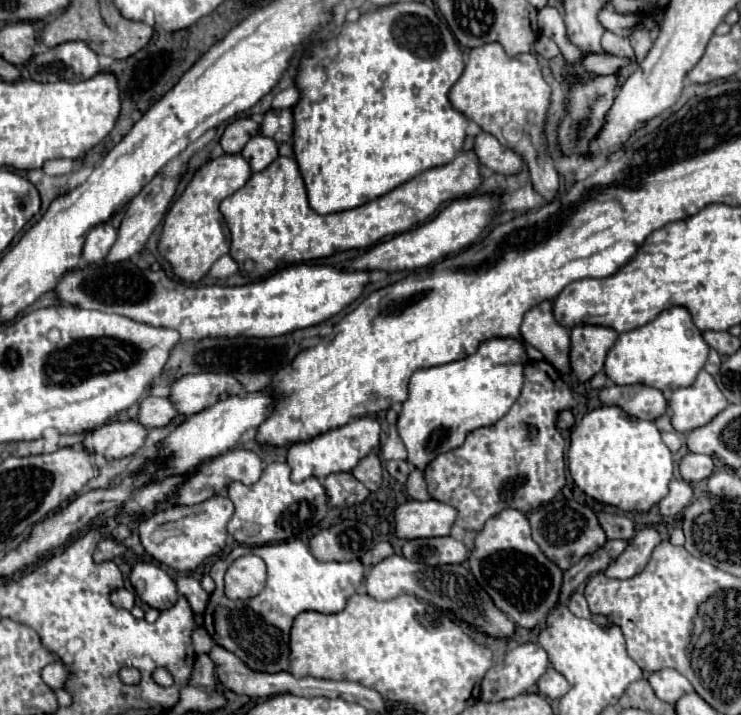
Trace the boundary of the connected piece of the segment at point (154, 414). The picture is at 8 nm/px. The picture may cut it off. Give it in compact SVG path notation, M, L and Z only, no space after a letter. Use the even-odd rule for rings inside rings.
M147 396L139 408L139 422L143 426L167 426L179 412L169 396Z

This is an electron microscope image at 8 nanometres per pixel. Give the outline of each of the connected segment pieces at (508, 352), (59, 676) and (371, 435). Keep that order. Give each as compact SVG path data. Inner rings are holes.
M489 338L481 342L475 354L461 360L417 370L409 382L409 398L397 420L397 432L407 446L409 462L425 470L439 454L465 442L471 430L491 426L519 398L525 382L523 366L527 362L527 346L519 338Z
M57 660L57 662L47 664L47 666L41 670L41 678L43 678L43 682L45 682L47 686L51 686L51 688L61 688L61 686L65 684L65 680L67 680L67 670L65 670L65 666Z
M355 418L345 426L339 426L335 430L323 432L307 442L297 442L289 446L287 452L287 464L291 468L291 480L303 482L305 478L325 478L333 472L351 472L361 458L365 458L371 450L379 446L379 424L373 418Z

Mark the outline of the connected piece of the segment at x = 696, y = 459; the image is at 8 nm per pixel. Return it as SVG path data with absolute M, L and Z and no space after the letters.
M689 452L687 456L681 458L679 472L681 472L683 480L687 480L687 482L697 482L703 478L709 478L713 472L713 460L705 454Z

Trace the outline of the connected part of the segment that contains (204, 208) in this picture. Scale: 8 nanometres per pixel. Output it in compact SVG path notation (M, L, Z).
M223 154L201 166L193 174L183 194L169 208L157 250L171 264L175 276L179 276L183 282L199 282L209 272L213 262L229 252L229 242L223 234L223 216L219 212L219 202L237 192L249 180L249 176L251 168L243 156Z

